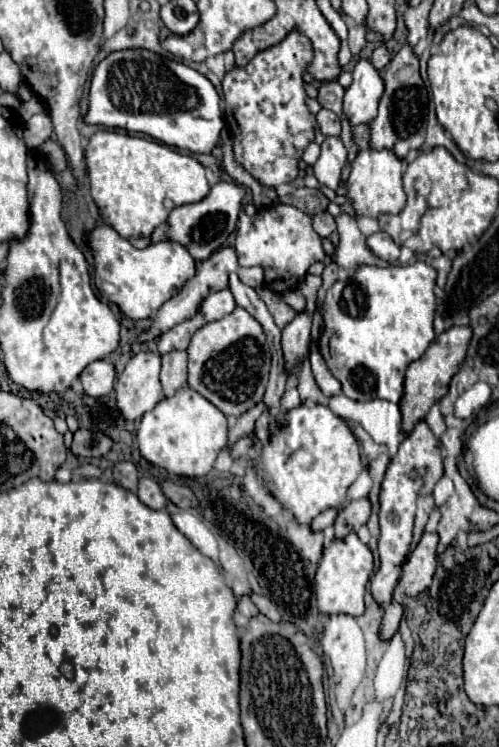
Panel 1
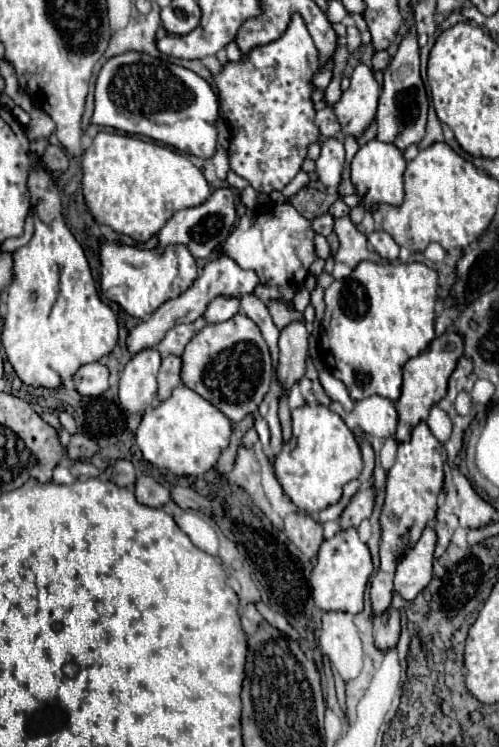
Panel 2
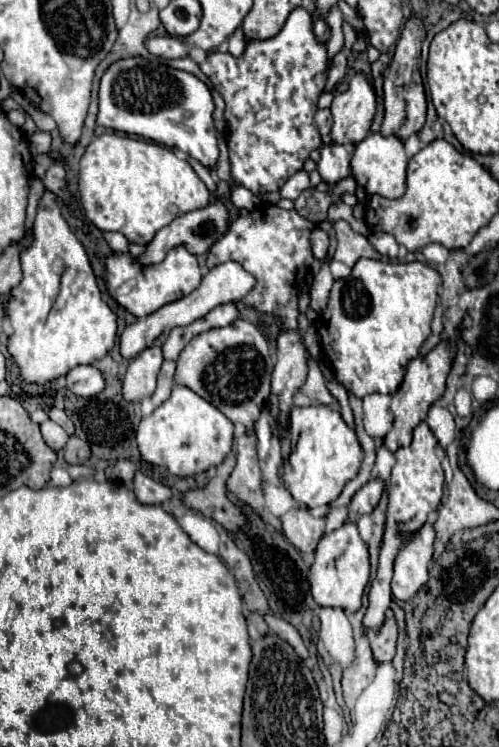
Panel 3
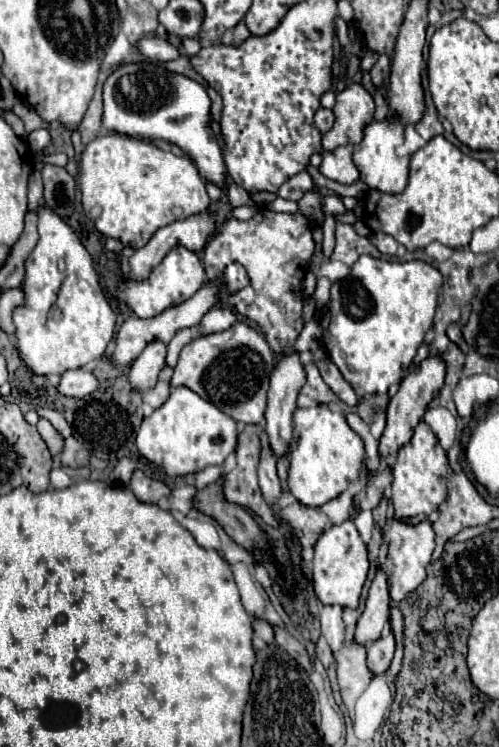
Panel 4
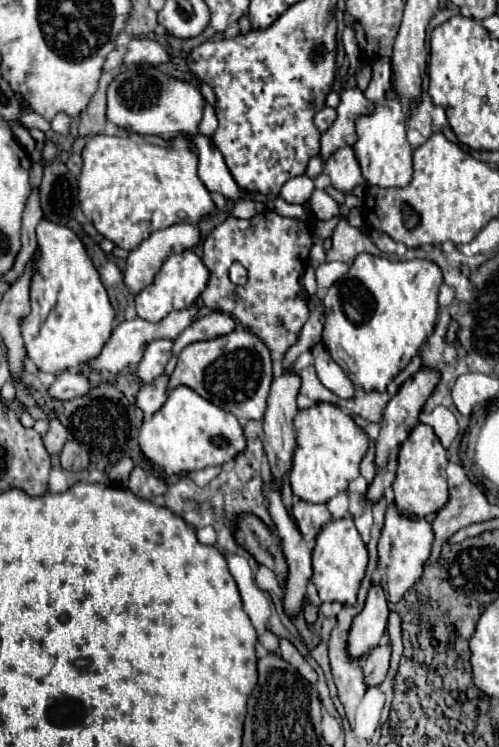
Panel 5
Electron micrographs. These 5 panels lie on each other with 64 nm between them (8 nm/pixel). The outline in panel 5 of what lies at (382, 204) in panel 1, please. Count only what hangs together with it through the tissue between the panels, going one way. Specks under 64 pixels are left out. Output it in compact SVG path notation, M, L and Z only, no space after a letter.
M386 98L382 104L376 104L370 114L356 118L358 142L354 144L356 158L362 166L366 180L382 188L402 188L412 178L412 146L406 140L406 114L398 98Z

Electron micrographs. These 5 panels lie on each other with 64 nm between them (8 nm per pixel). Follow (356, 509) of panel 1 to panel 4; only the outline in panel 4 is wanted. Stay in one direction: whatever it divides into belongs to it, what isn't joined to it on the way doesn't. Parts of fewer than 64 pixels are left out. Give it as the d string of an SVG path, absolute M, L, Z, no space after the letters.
M386 468L386 470L380 470L378 474L370 476L368 478L368 484L366 488L354 496L354 506L358 510L372 510L378 506L382 494L384 494L384 488L392 482L392 470Z

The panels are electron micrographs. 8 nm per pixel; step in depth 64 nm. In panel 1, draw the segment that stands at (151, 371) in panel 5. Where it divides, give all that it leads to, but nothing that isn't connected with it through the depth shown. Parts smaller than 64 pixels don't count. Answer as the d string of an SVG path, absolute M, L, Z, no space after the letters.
M138 352L126 364L124 372L116 380L116 400L128 420L138 422L162 400L158 374L160 354L156 352Z

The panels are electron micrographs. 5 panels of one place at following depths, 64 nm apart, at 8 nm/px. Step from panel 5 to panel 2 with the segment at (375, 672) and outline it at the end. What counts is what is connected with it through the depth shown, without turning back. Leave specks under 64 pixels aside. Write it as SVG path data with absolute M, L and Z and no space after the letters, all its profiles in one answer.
M386 610L382 616L378 616L378 620L374 620L374 644L378 650L392 650L398 642L400 636L400 614L398 610Z

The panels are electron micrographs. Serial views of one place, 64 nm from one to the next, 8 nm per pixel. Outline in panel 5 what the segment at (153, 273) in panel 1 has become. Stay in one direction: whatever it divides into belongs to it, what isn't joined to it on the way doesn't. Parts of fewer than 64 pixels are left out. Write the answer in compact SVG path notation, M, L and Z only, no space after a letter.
M184 250L182 254L174 254L166 258L154 282L136 296L138 316L148 322L158 322L166 318L166 314L170 314L172 310L184 310L184 308L194 306L200 294L204 292L208 278L210 278L210 272L206 270L202 258L194 250Z

